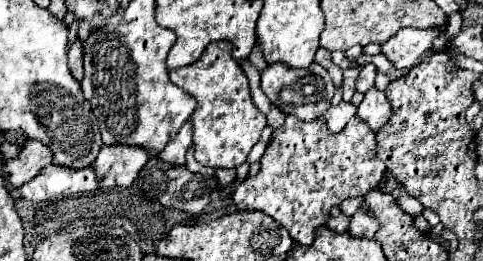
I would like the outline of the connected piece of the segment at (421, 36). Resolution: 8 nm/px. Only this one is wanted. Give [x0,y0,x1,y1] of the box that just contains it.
[381,27,439,69]

